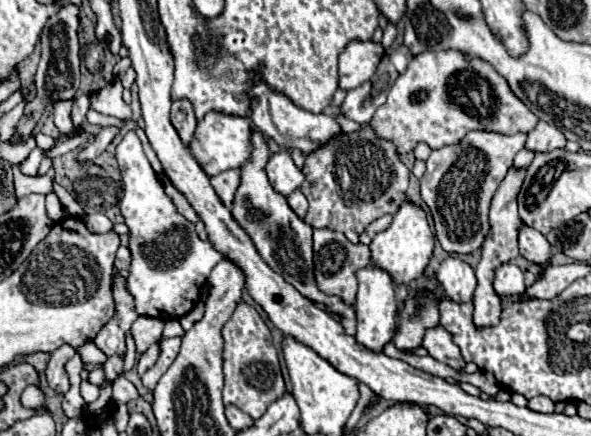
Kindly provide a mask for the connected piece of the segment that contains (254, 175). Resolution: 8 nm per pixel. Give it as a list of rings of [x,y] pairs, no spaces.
[[[252,130],[250,136],[252,152],[246,164],[240,166],[240,186],[234,194],[234,204],[232,204],[232,216],[240,224],[240,228],[252,238],[258,254],[264,258],[264,262],[280,274],[286,282],[290,282],[302,296],[314,300],[314,302],[324,302],[330,310],[338,312],[342,316],[342,326],[348,334],[356,334],[356,318],[354,318],[354,308],[352,306],[342,306],[338,298],[326,298],[316,286],[314,286],[314,266],[312,266],[312,228],[306,226],[302,218],[296,216],[296,212],[288,206],[288,200],[284,194],[276,192],[272,184],[268,182],[266,176],[266,164],[270,160],[270,148],[268,140],[260,130]]]

